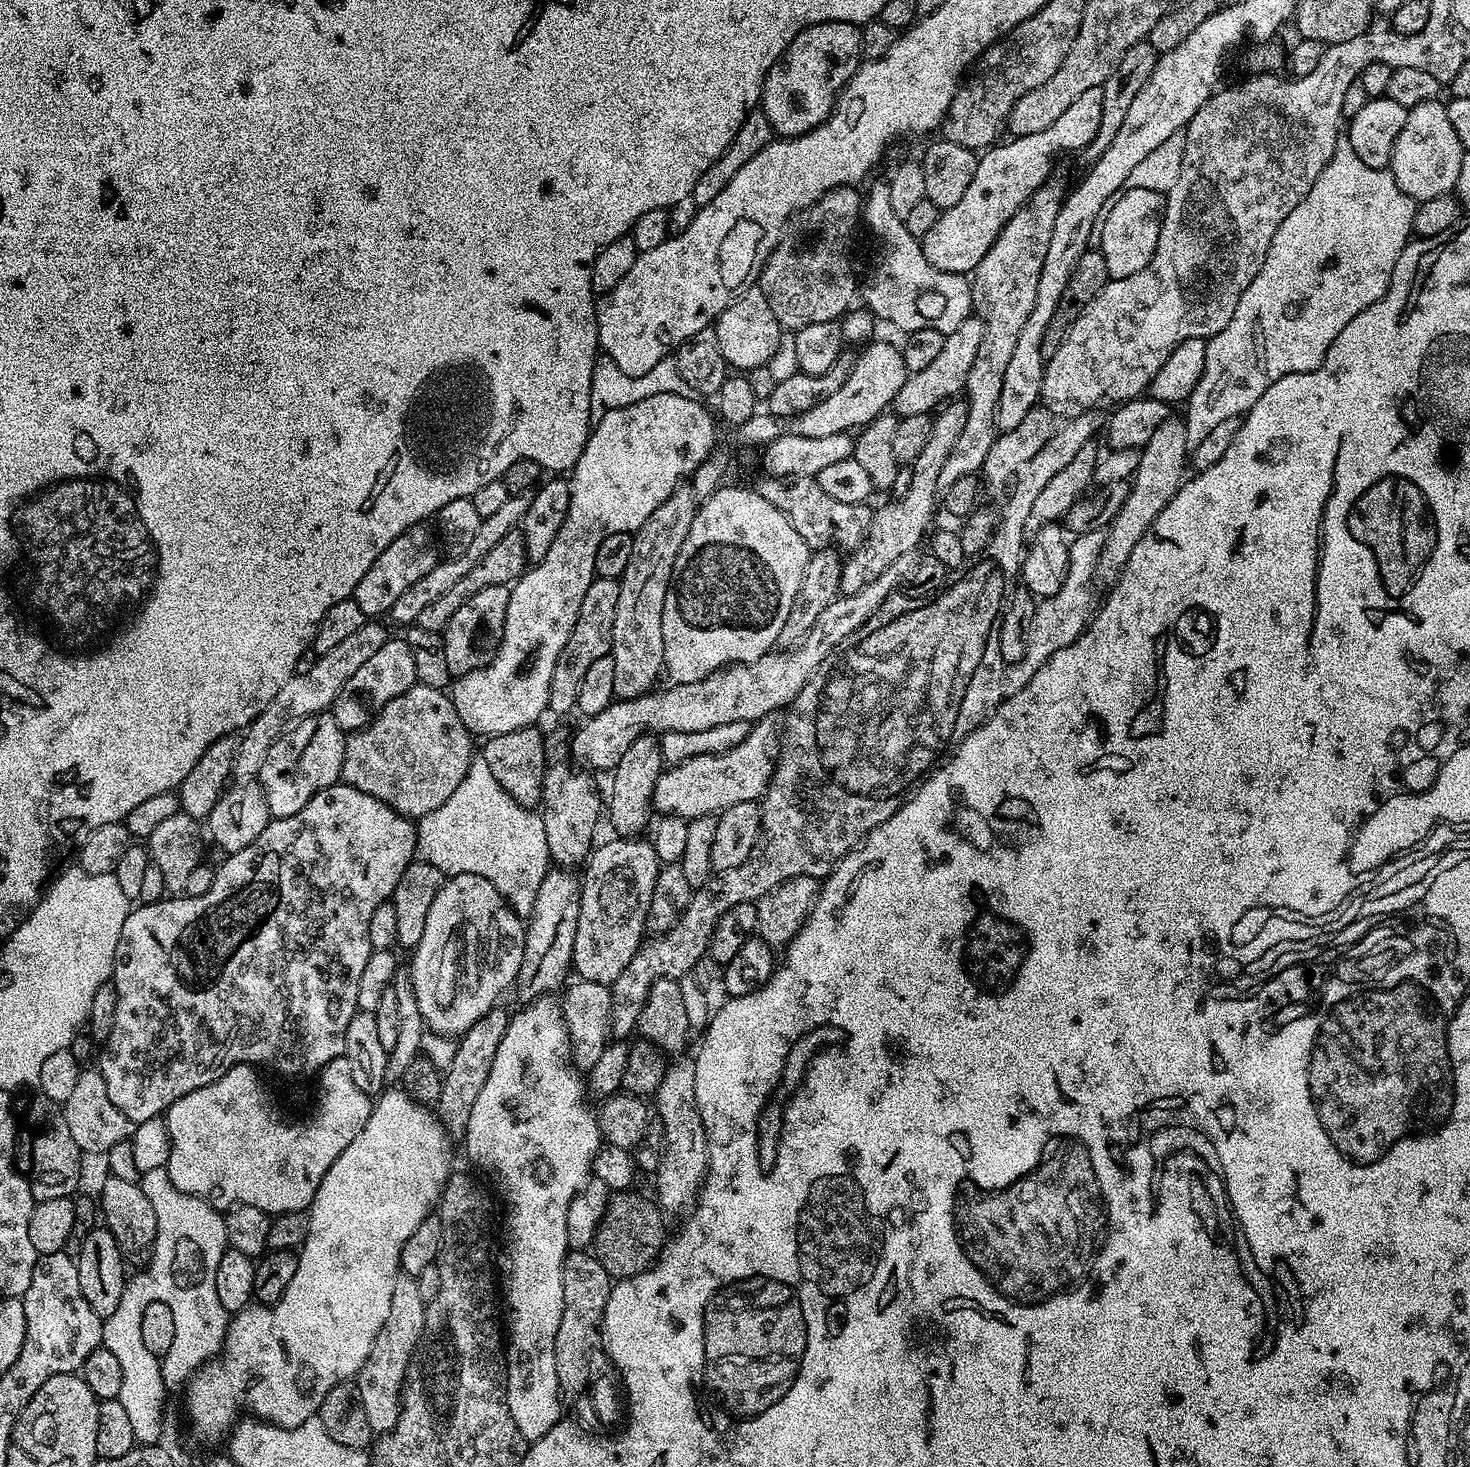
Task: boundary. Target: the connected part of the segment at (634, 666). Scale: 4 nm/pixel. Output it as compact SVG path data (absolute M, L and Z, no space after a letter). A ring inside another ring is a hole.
M681 486L646 518L646 522L632 537L634 550L630 562L620 576L618 607L614 614L614 638L610 655L614 658L614 694L622 700L632 700L653 691L655 682L664 672L664 639L662 638L662 610L670 590L674 562L694 518L698 499L691 487Z

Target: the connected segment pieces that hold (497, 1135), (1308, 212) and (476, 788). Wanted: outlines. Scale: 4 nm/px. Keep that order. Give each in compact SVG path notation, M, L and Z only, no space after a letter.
M549 994L525 1003L521 1008L524 1009L517 1016L515 1013L509 1019L506 1034L502 1042L498 1042L498 1054L494 1054L490 1074L470 1109L470 1122L462 1143L469 1158L482 1171L492 1175L508 1207L504 1216L504 1224L508 1227L508 1261L504 1268L508 1273L504 1276L504 1284L502 1280L502 1304L508 1307L504 1401L508 1404L510 1418L514 1418L514 1426L518 1426L518 1434L531 1442L548 1434L562 1418L554 1338L558 1338L558 1326L562 1322L562 1270L570 1251L566 1238L566 1210L570 1210L570 1202L592 1176L592 1160L602 1146L602 1137L597 1113L584 1105L585 1081L570 1063L568 1027L561 1001Z
M1346 138L1337 139L1334 154L1322 174L1318 174L1314 186L1310 186L1310 194L1306 194L1306 198L1286 214L1286 222L1278 226L1262 270L1258 270L1254 282L1246 286L1234 318L1206 343L1204 373L1187 401L1189 441L1206 438L1206 434L1210 434L1218 422L1226 422L1226 418L1243 417L1278 378L1295 372L1313 372L1322 363L1334 338L1338 338L1362 310L1374 306L1374 302L1386 294L1394 266L1408 241L1413 239L1416 205L1417 201L1402 194L1391 171L1366 166Z
M481 754L473 755L466 778L458 784L458 789L450 798L430 814L419 817L416 824L416 856L437 866L445 876L470 873L493 882L495 889L521 918L527 918L532 913L542 878L550 867L543 815L517 804L494 778Z

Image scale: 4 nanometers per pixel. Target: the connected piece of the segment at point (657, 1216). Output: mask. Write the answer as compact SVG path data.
M616 1190L609 1195L608 1205L596 1231L594 1254L609 1276L616 1280L625 1280L651 1268L666 1243L665 1217L649 1197L648 1200L639 1196L636 1190Z

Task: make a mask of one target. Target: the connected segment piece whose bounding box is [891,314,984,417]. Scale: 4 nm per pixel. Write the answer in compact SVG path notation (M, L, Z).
M971 314L953 333L945 335L942 342L942 354L930 362L930 366L911 373L906 382L902 382L902 390L892 400L891 411L897 417L910 414L932 414L945 402L959 397L966 386L966 378L970 374L970 366L974 366L974 357L978 355L978 346L982 346L984 323L979 316Z

